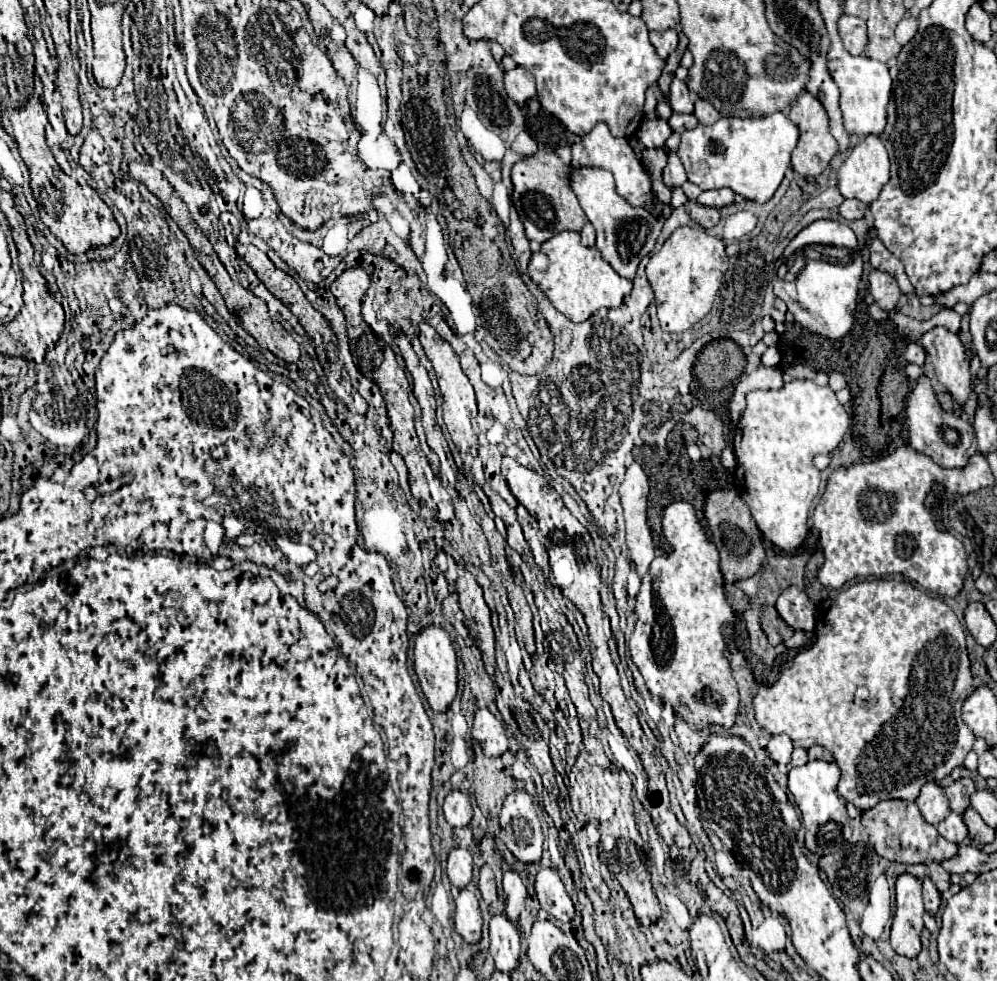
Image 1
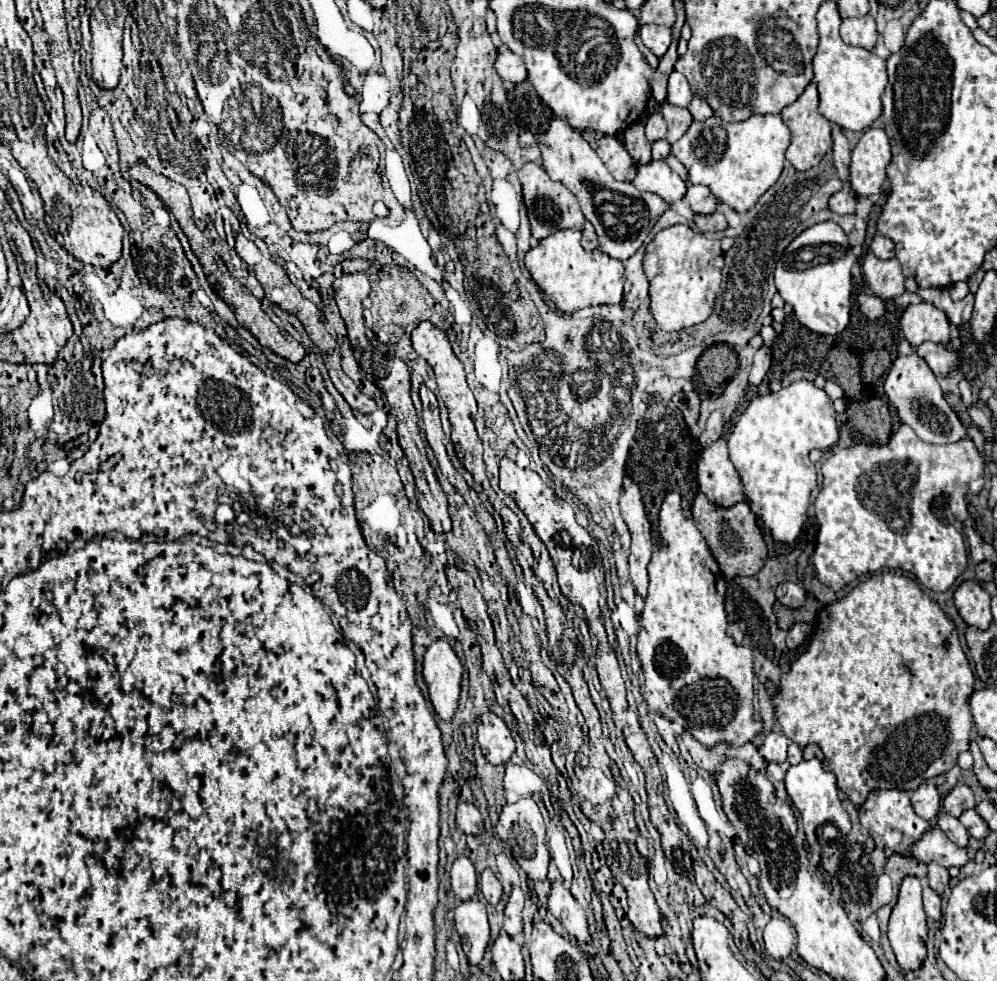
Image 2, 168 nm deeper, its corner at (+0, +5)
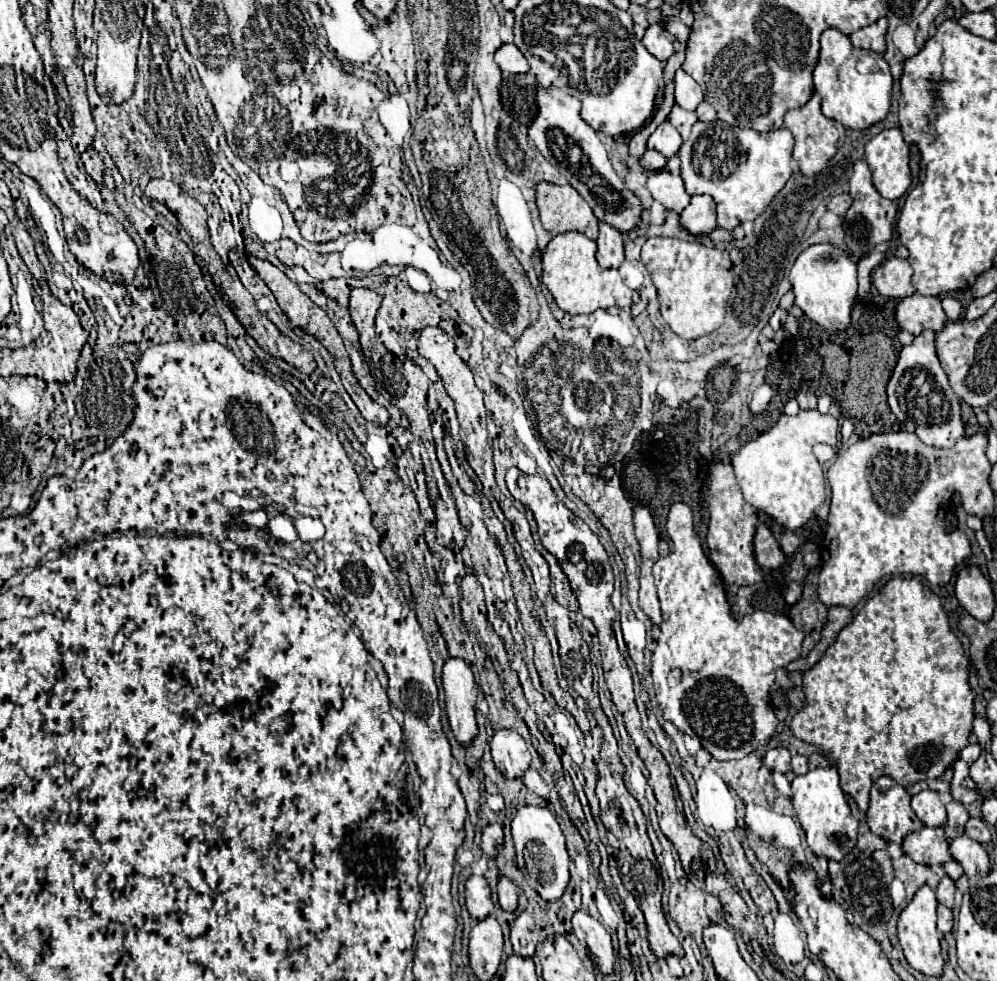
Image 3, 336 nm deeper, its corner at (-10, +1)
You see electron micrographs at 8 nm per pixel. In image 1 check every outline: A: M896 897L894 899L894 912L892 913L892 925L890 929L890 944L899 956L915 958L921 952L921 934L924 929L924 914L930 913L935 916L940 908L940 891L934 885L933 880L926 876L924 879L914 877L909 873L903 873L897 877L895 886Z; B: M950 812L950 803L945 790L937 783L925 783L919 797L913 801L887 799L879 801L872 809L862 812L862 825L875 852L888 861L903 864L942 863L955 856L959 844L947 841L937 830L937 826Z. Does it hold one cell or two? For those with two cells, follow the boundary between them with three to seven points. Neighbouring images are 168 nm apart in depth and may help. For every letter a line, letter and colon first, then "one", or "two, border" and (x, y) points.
A: two, border (922, 880), (921, 900), (926, 911)
B: two, border (915, 802), (920, 814), (930, 824), (936, 826)

